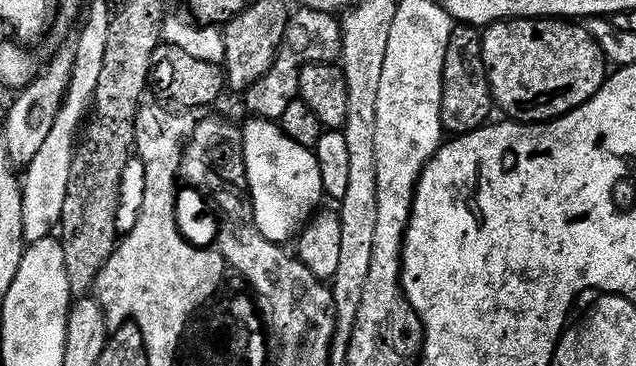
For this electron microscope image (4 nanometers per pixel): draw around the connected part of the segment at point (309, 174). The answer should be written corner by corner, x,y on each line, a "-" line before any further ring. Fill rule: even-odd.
251,117
241,129
244,164
247,167
252,212
260,233
269,241
284,244
295,237
325,197
321,168
315,153
289,138
275,121

